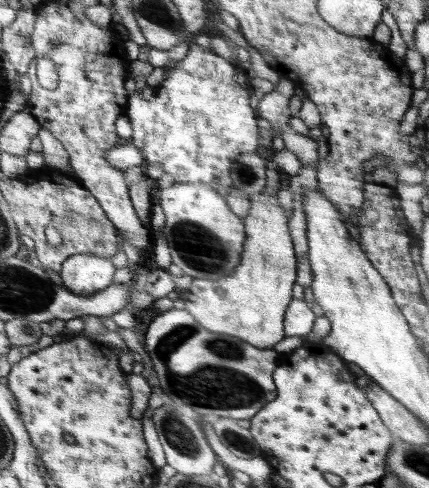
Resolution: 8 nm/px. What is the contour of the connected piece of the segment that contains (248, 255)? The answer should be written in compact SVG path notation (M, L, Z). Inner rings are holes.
M264 192L251 198L251 207L247 223L247 242L244 243L242 262L230 276L220 280L194 280L194 288L186 294L186 308L200 325L212 332L224 332L231 336L240 336L256 348L272 348L286 337L283 324L286 321L287 309L292 298L292 286L296 284L296 256L288 232L288 216L283 212L282 205L278 204L277 194L267 197Z

